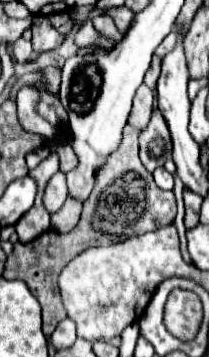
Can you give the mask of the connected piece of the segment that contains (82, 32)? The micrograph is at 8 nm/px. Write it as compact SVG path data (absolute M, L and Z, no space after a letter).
M86 19L86 23L82 23L80 29L76 31L74 43L76 43L76 47L90 47L90 45L94 45L94 43L102 43L104 49L112 49L112 45L114 45L114 41L108 43L106 39L100 39L100 37L98 37L98 33L94 31L90 19Z

